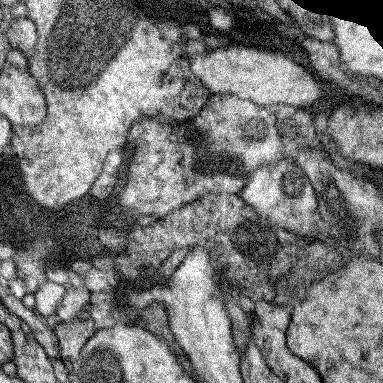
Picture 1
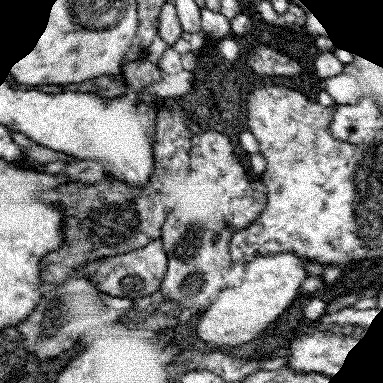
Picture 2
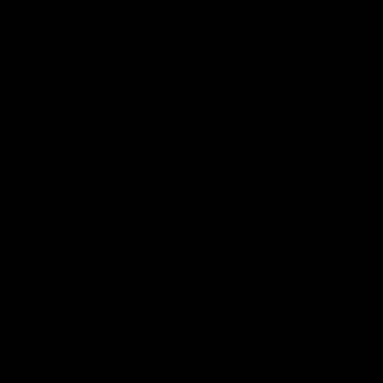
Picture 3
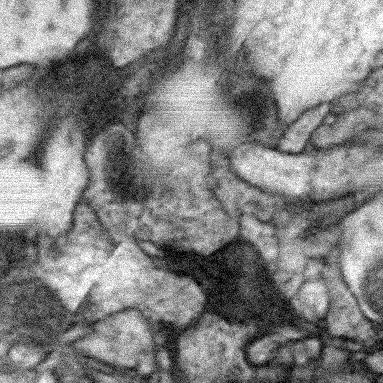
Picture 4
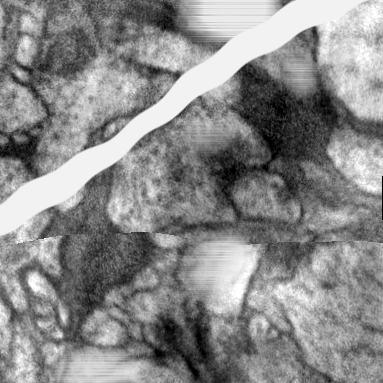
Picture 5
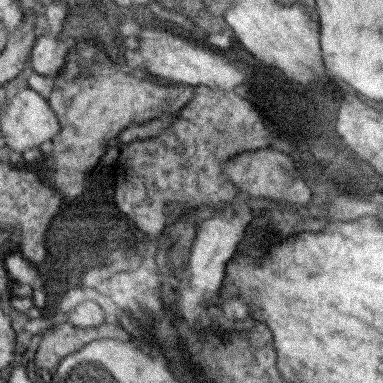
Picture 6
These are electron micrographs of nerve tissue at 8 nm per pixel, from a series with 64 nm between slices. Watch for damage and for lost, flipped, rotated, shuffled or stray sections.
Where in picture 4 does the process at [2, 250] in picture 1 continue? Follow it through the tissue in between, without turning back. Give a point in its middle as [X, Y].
[260, 351]

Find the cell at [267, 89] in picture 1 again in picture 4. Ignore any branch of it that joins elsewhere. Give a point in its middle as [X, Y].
[65, 171]

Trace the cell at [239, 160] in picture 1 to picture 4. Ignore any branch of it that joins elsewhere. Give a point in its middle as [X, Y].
[134, 202]

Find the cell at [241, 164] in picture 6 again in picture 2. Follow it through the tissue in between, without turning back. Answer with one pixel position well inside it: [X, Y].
[140, 273]

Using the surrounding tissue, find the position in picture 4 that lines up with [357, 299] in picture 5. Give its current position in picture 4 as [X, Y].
[298, 30]

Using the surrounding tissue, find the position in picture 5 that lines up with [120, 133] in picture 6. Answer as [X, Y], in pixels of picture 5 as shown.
[106, 123]

